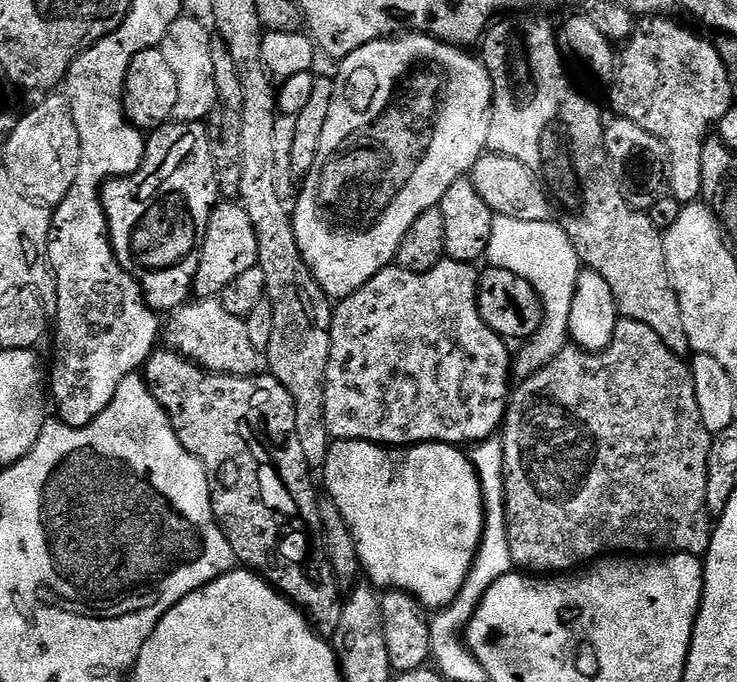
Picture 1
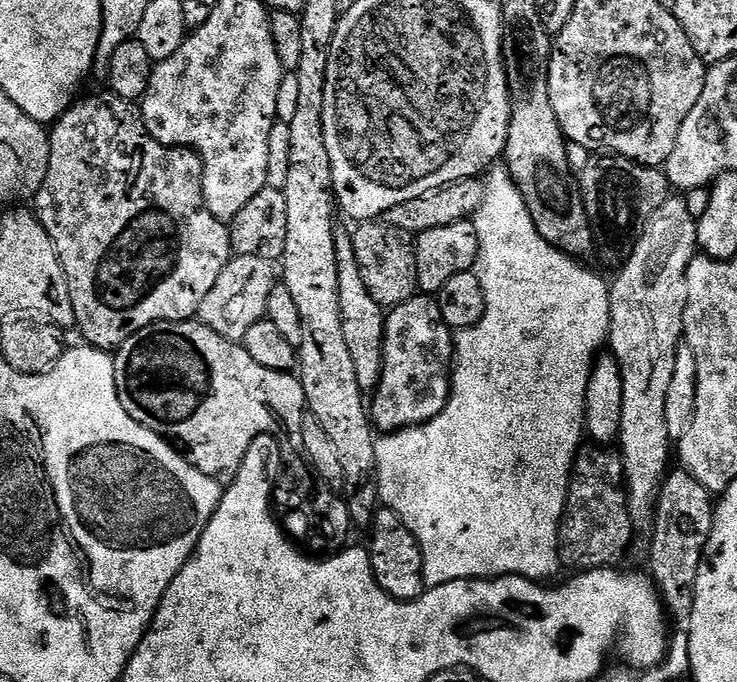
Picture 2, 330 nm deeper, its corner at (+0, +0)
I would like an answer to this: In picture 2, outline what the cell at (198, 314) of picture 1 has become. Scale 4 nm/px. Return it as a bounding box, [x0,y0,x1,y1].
[198,255,278,342]

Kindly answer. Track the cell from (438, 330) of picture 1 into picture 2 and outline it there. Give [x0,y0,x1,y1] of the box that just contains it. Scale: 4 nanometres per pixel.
[370,294,454,433]

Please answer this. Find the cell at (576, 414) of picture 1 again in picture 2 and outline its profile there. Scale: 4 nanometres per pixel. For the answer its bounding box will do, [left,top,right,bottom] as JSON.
[560,447,634,570]

